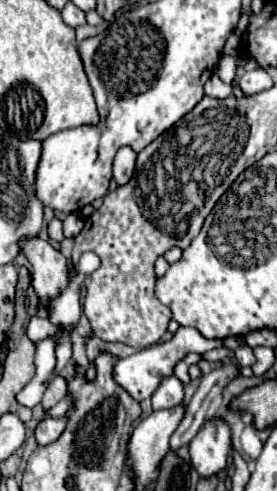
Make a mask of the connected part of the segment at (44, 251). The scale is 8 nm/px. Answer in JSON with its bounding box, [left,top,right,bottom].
[17,236,67,318]

